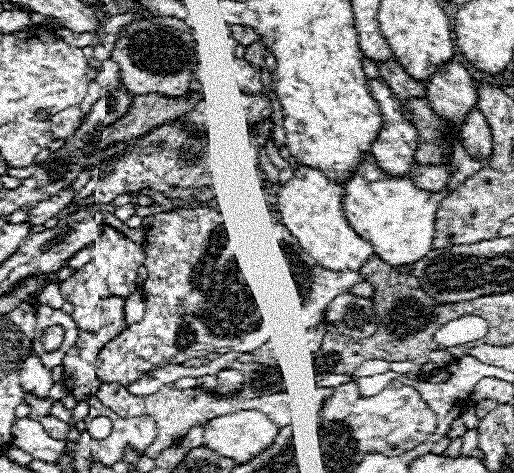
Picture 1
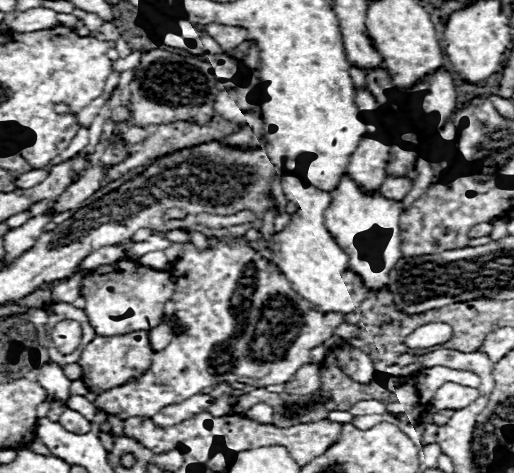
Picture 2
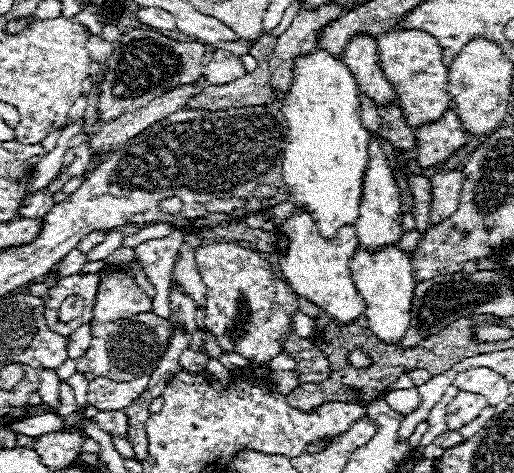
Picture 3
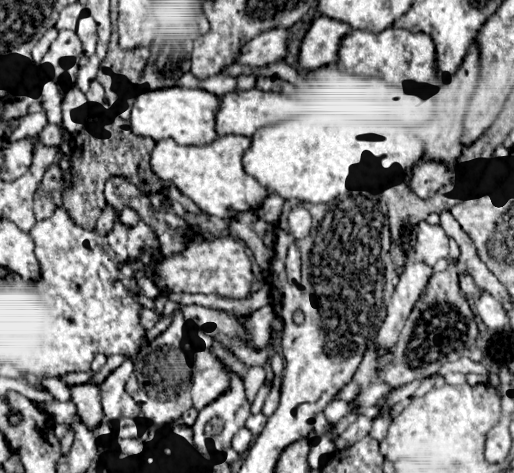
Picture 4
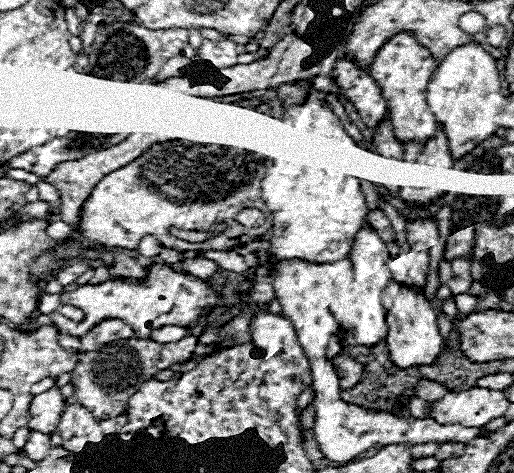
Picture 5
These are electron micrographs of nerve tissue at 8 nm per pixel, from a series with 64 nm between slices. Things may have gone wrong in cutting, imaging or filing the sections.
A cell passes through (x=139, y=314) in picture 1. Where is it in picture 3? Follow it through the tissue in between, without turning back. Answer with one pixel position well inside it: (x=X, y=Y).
(x=158, y=257)

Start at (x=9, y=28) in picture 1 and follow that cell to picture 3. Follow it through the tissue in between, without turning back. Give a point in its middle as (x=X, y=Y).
(x=50, y=9)

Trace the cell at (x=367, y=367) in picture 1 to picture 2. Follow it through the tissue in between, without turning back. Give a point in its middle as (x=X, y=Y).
(x=368, y=407)

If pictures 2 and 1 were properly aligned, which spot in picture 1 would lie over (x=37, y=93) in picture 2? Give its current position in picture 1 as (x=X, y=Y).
(x=15, y=96)

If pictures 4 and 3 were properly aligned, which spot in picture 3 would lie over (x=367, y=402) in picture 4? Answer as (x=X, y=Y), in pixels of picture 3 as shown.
(x=78, y=149)

